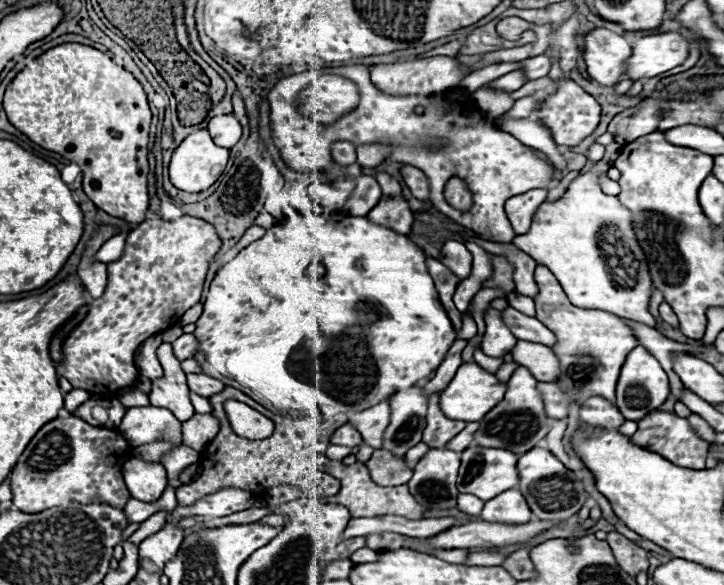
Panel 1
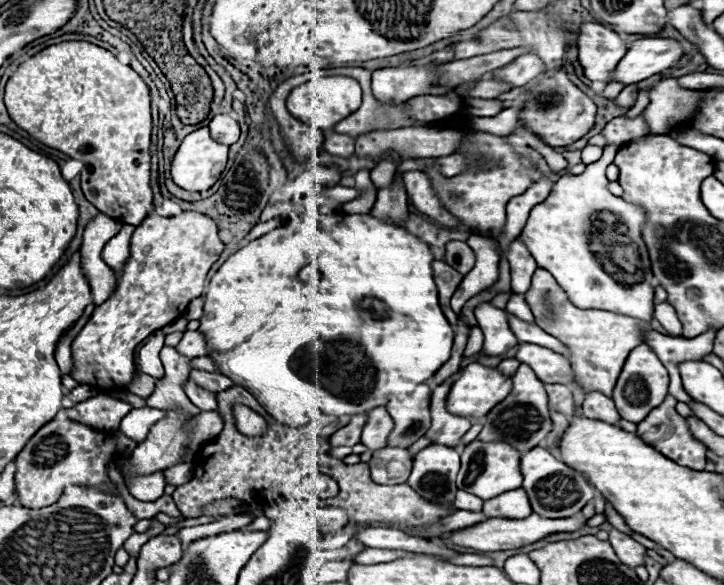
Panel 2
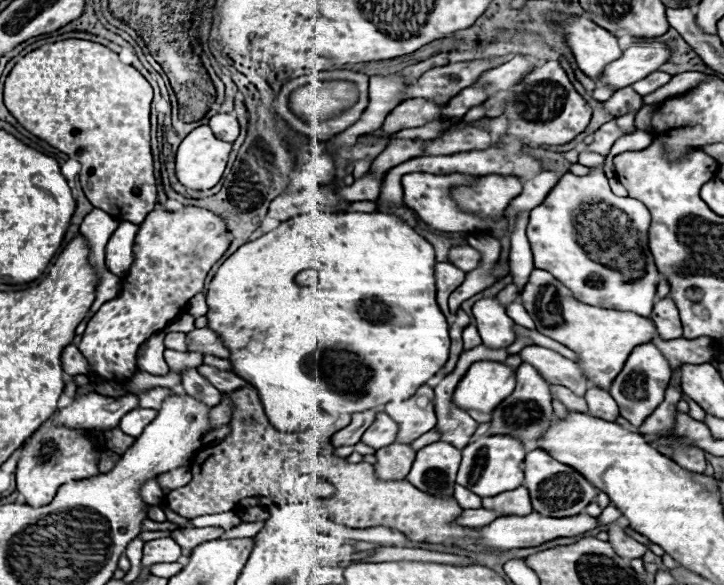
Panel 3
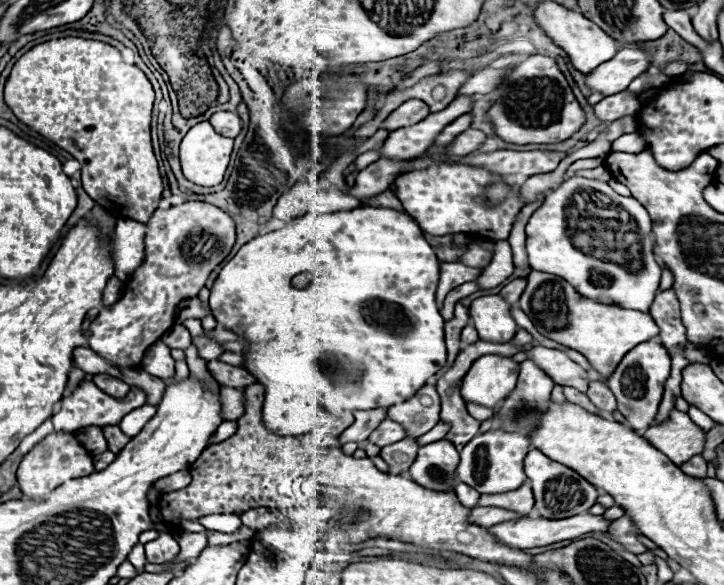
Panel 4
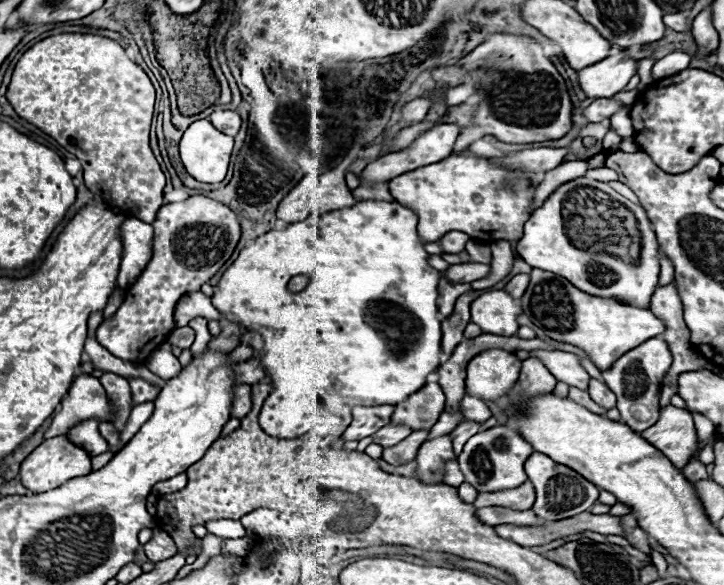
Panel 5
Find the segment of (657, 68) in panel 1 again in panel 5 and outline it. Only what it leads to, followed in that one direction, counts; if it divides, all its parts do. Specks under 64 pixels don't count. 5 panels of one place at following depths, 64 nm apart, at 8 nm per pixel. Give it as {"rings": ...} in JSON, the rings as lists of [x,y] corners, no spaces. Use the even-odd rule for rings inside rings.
{"rings":[[[620,52],[596,62],[594,66],[582,68],[578,72],[578,80],[588,98],[610,98],[626,88],[636,70],[638,60]]]}

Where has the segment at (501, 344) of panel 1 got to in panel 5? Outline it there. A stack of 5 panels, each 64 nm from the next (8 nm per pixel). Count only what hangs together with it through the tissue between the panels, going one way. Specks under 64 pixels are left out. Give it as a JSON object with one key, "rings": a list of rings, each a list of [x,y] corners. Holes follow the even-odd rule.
{"rings":[[[504,290],[486,292],[472,302],[472,322],[478,324],[484,334],[514,336],[518,332],[518,314],[522,314],[522,308]]]}

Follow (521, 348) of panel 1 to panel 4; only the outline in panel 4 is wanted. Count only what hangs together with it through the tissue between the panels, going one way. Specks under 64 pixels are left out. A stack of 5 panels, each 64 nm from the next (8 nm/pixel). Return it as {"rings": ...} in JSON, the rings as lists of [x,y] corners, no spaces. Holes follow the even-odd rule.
{"rings":[[[534,346],[526,352],[528,358],[536,362],[554,380],[554,384],[570,386],[582,392],[588,390],[588,372],[580,364],[572,362],[564,352],[546,346]]]}

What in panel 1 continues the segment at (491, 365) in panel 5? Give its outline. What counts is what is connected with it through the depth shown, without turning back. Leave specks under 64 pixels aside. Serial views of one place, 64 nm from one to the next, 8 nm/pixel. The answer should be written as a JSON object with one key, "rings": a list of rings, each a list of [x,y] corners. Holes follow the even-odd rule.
{"rings":[[[464,364],[464,370],[460,370],[454,376],[454,380],[448,384],[448,388],[440,392],[438,406],[444,412],[444,416],[450,420],[478,422],[488,410],[492,410],[492,406],[496,406],[496,402],[504,398],[504,392],[506,392],[506,386],[500,384],[494,374],[486,372],[478,364]]]}

